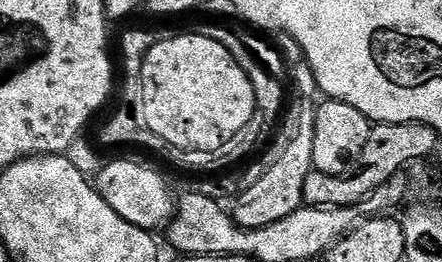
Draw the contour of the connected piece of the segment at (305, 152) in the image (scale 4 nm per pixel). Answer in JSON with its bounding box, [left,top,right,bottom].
[231,109,315,229]

